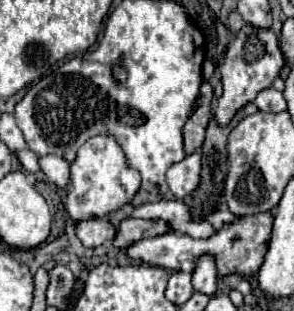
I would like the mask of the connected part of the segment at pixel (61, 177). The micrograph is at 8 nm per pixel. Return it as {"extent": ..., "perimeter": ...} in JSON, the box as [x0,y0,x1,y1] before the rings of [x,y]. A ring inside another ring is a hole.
{"extent":[38,154,70,186],"perimeter":[[[46,154],[46,156],[40,156],[38,158],[38,164],[40,164],[40,170],[46,174],[46,178],[58,186],[66,186],[68,180],[70,180],[70,170],[68,170],[68,162],[60,156],[54,156],[54,154]]]}

